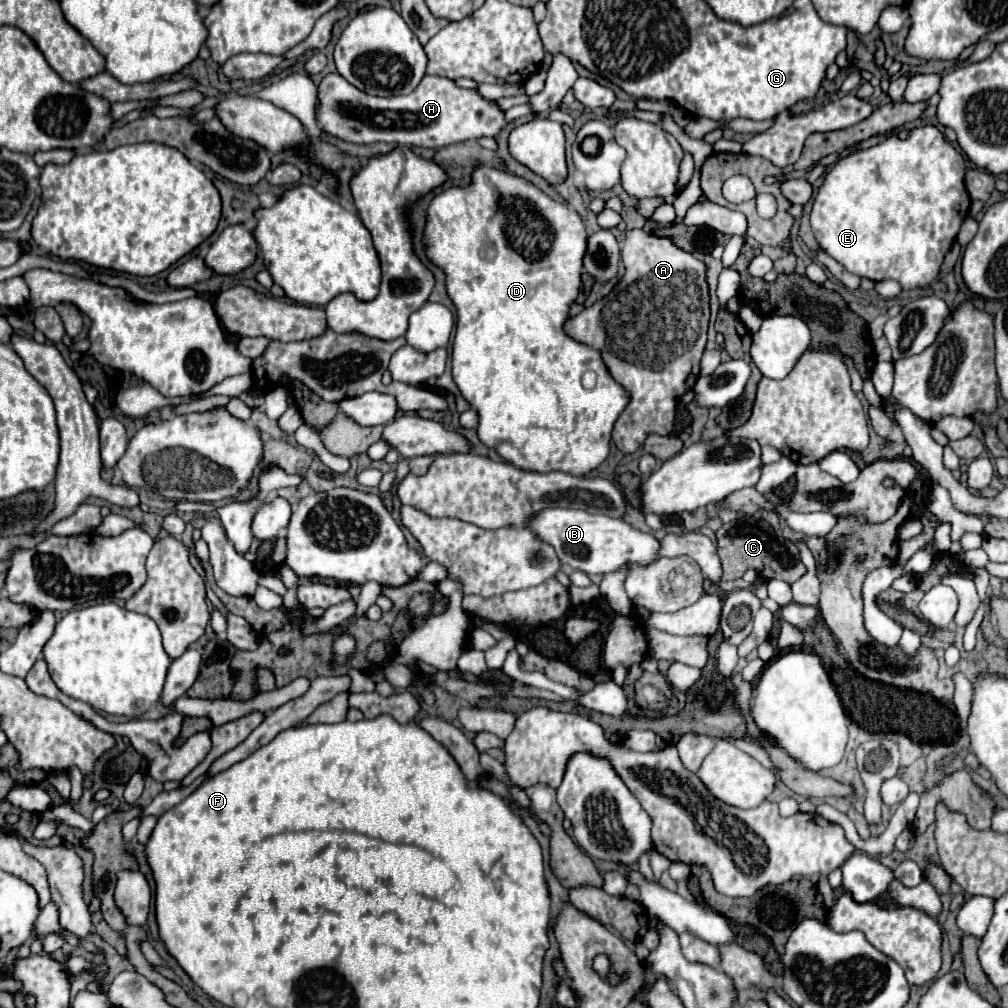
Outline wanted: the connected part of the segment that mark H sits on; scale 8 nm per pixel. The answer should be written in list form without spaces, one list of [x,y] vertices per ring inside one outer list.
[[[340,73],[326,75],[320,83],[320,111],[318,111],[318,121],[322,127],[348,141],[348,143],[398,143],[398,145],[412,145],[412,147],[444,147],[444,145],[454,145],[454,143],[464,143],[480,137],[496,137],[508,121],[504,119],[504,111],[498,107],[496,101],[484,99],[476,89],[462,89],[458,87],[452,79],[448,77],[432,77],[426,75],[420,85],[410,93],[410,95],[400,95],[400,97],[374,97],[368,95],[354,85],[350,85]]]

